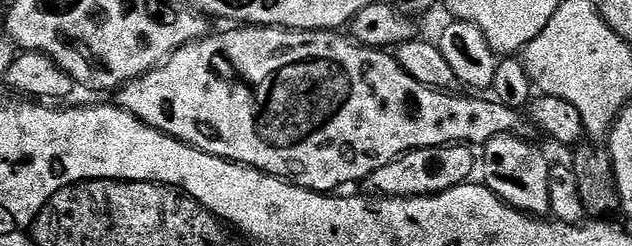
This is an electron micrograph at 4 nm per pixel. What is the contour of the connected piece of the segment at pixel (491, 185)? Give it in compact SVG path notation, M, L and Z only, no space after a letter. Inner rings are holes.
M504 135L488 141L481 153L482 180L487 188L503 200L507 205L512 205L520 213L528 215L543 215L551 208L549 203L549 187L553 172L552 162L547 162L547 157L535 145L530 145L519 135Z

